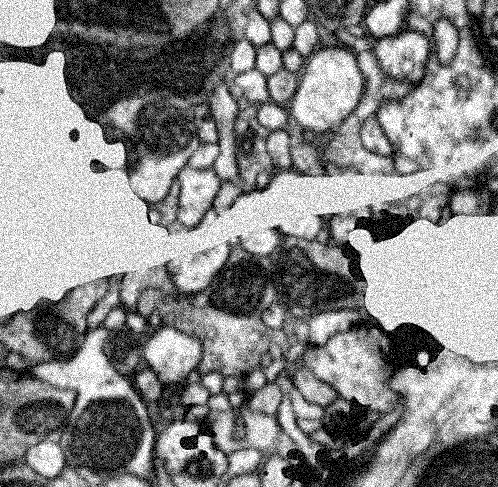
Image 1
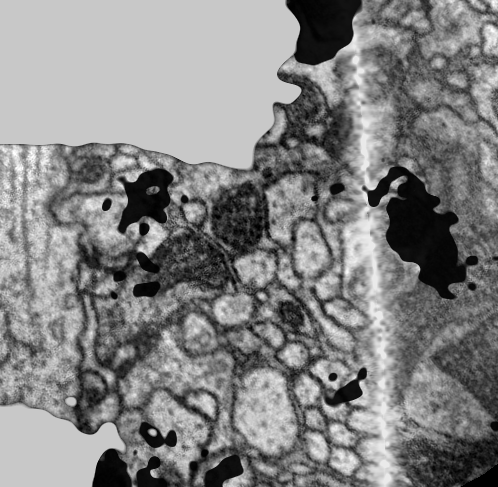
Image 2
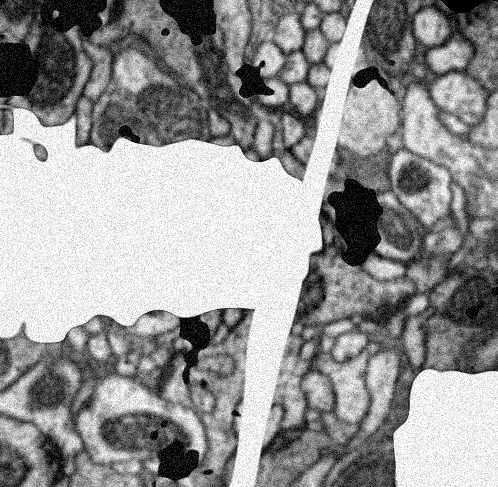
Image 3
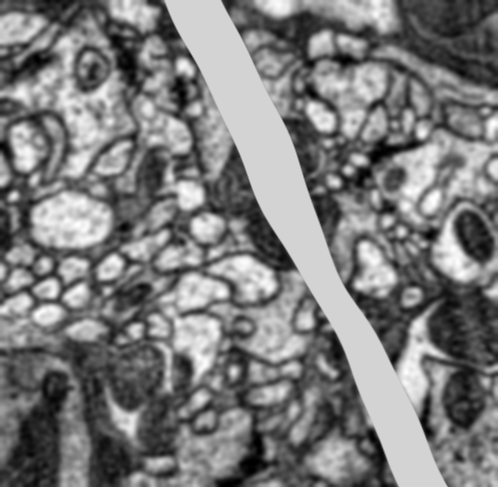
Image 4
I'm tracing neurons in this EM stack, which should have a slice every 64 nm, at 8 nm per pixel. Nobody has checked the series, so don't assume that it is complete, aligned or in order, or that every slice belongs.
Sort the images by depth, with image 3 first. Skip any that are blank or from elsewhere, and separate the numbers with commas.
3, 4, 1, 2

